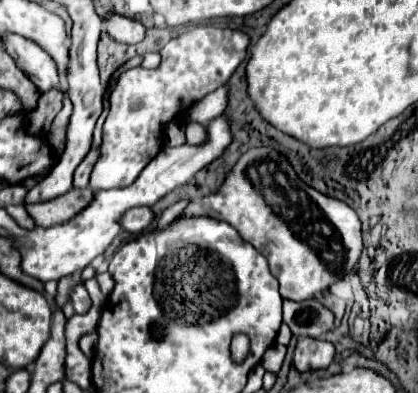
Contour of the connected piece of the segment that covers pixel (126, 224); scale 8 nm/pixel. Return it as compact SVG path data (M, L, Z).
M131 208L119 218L119 226L131 234L139 234L151 226L153 212L149 208Z

